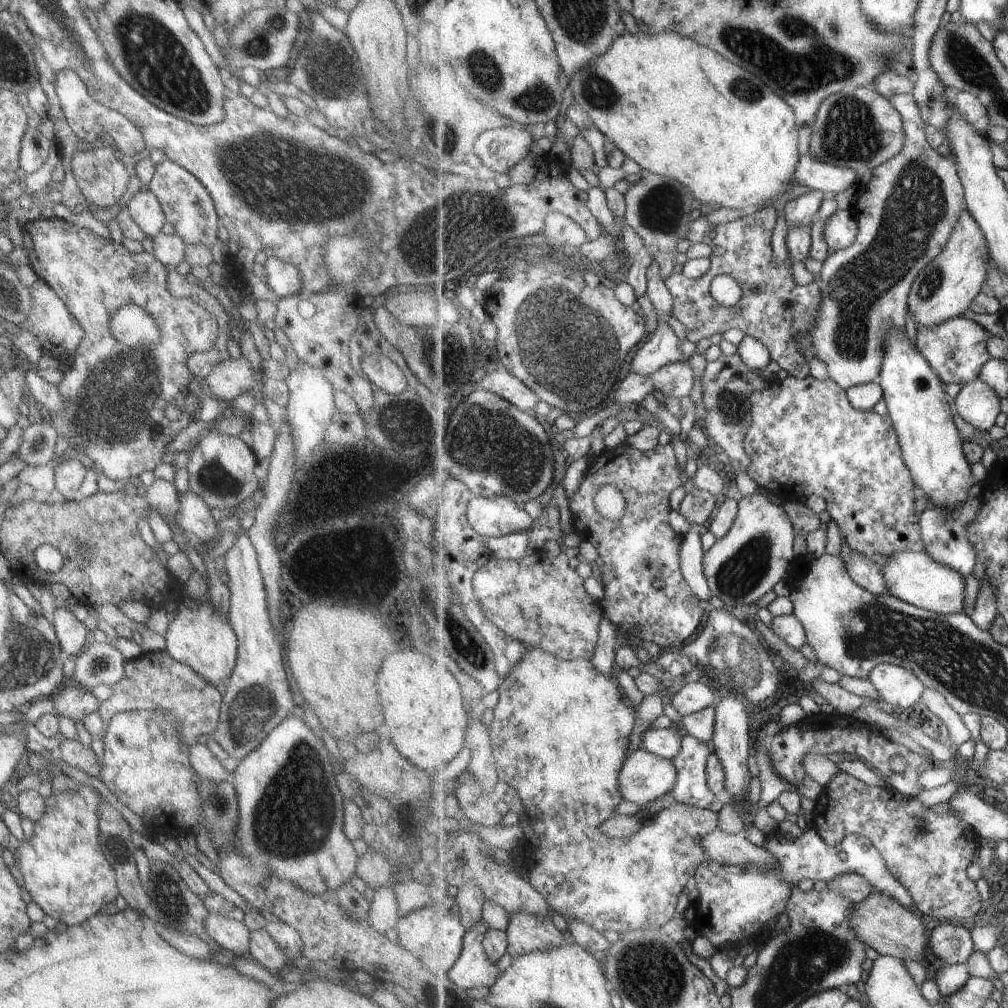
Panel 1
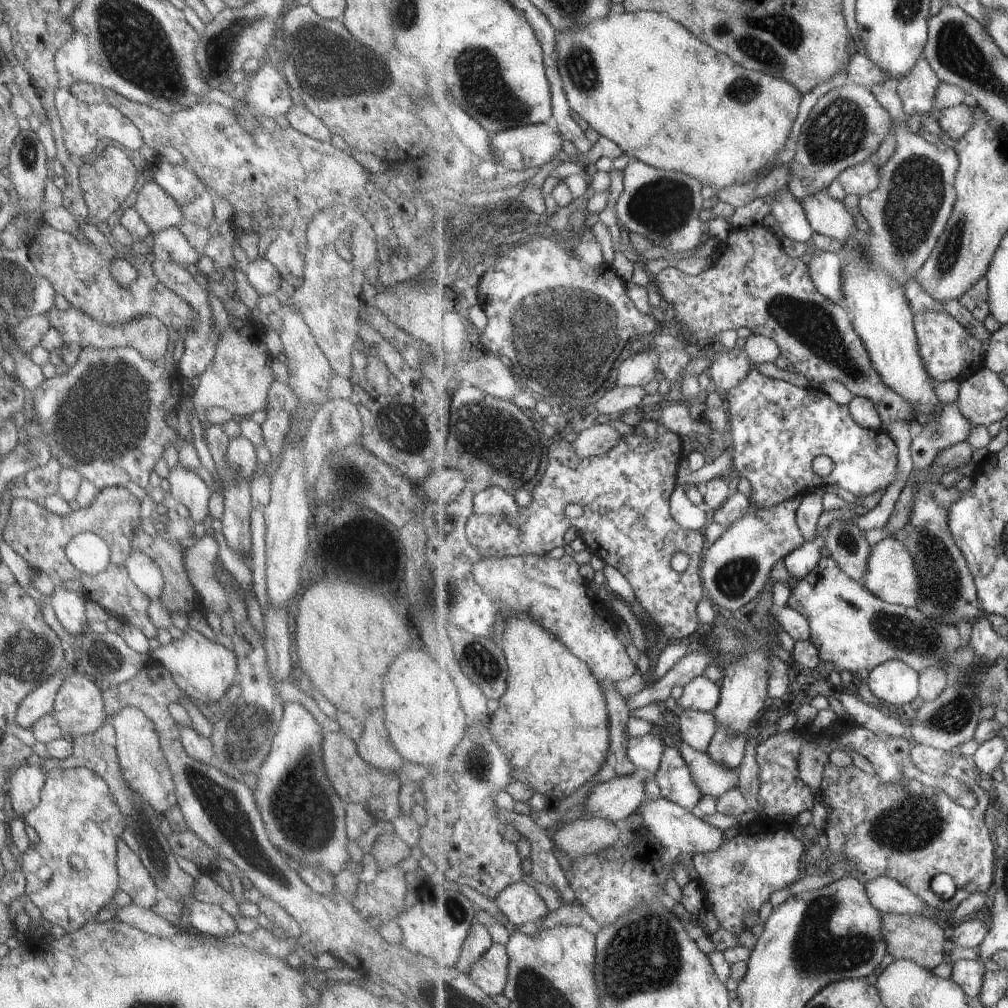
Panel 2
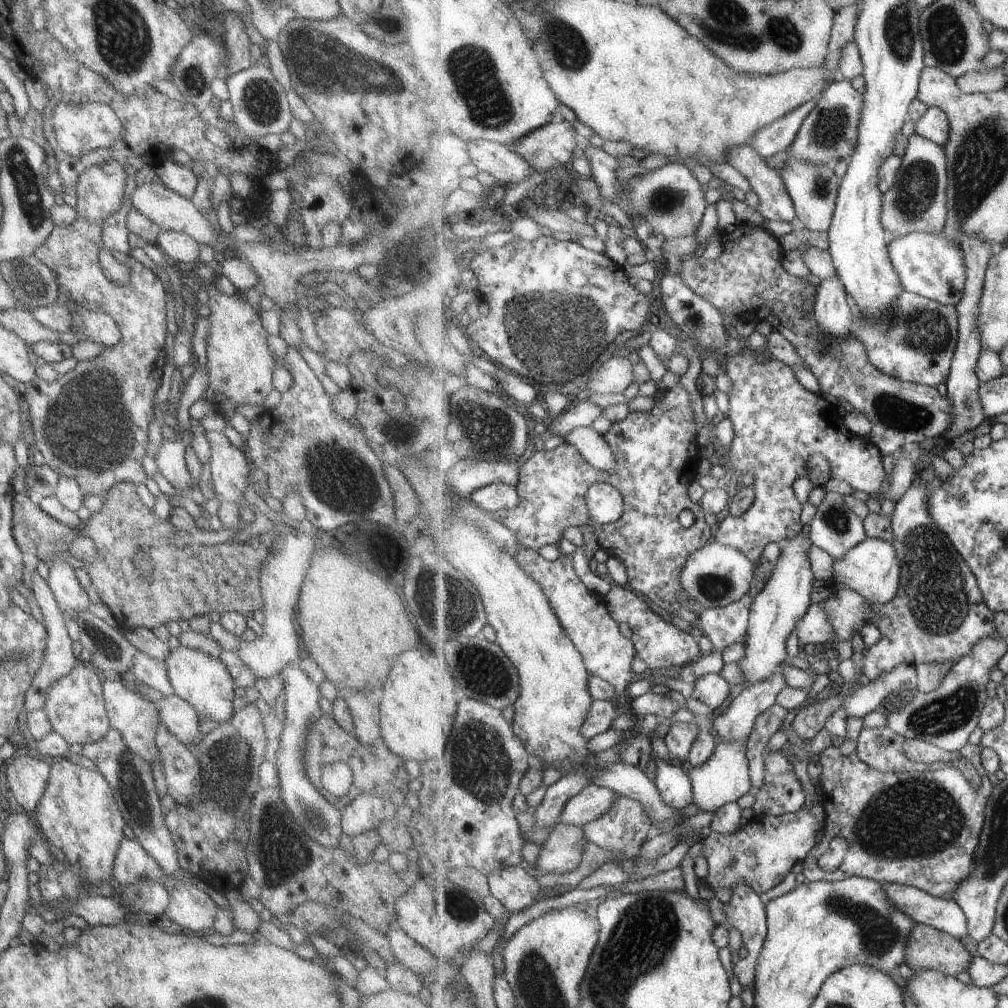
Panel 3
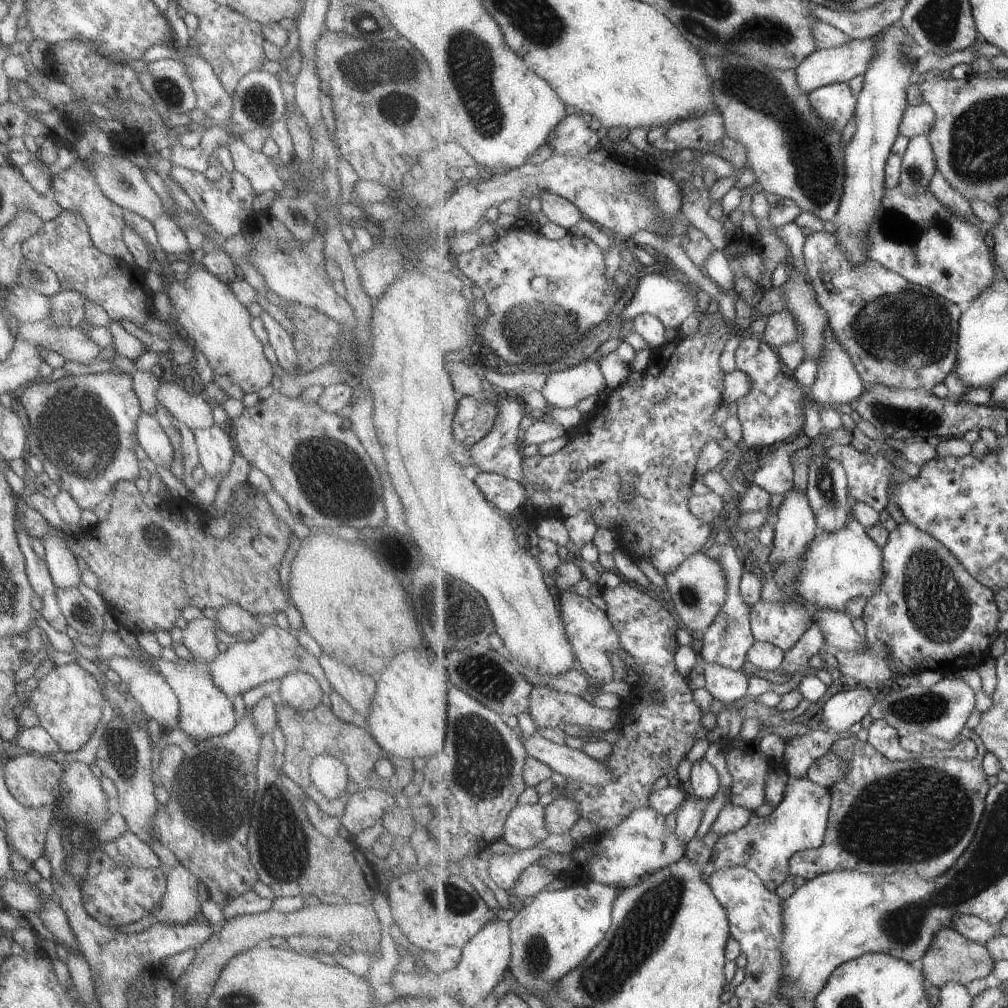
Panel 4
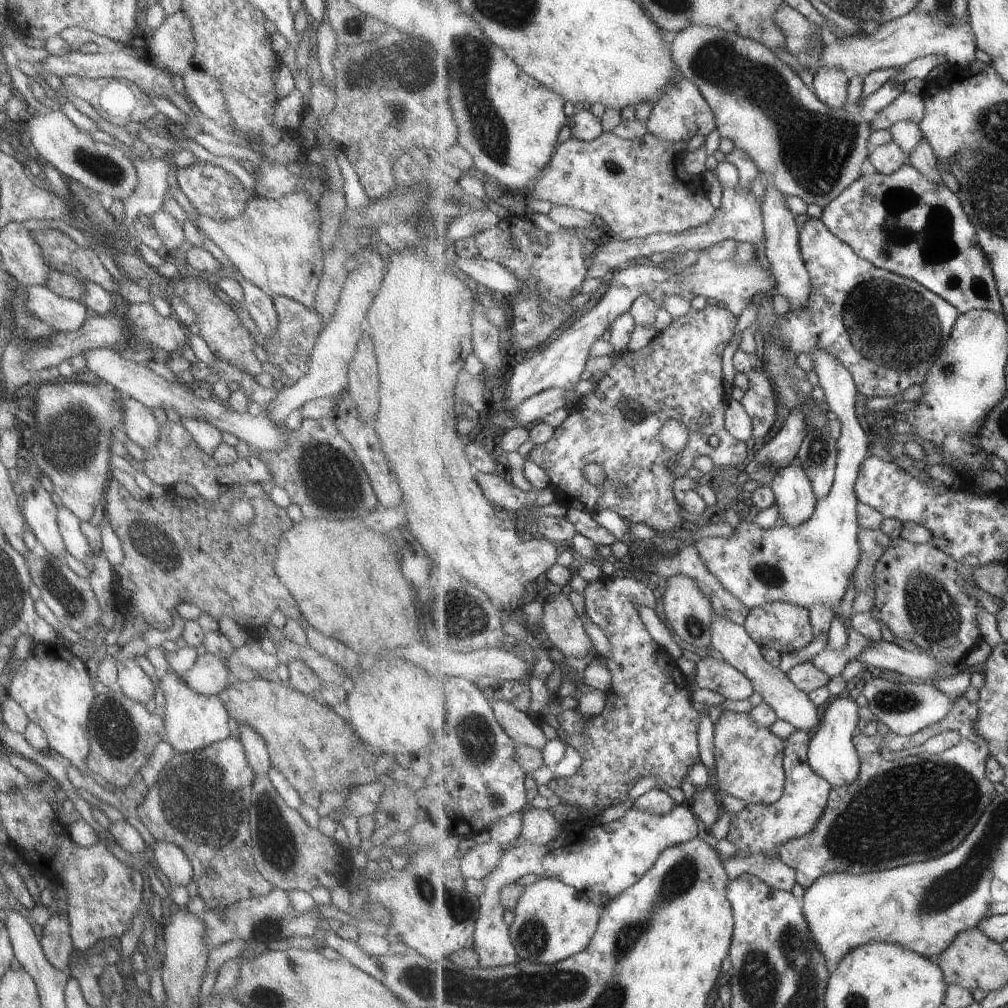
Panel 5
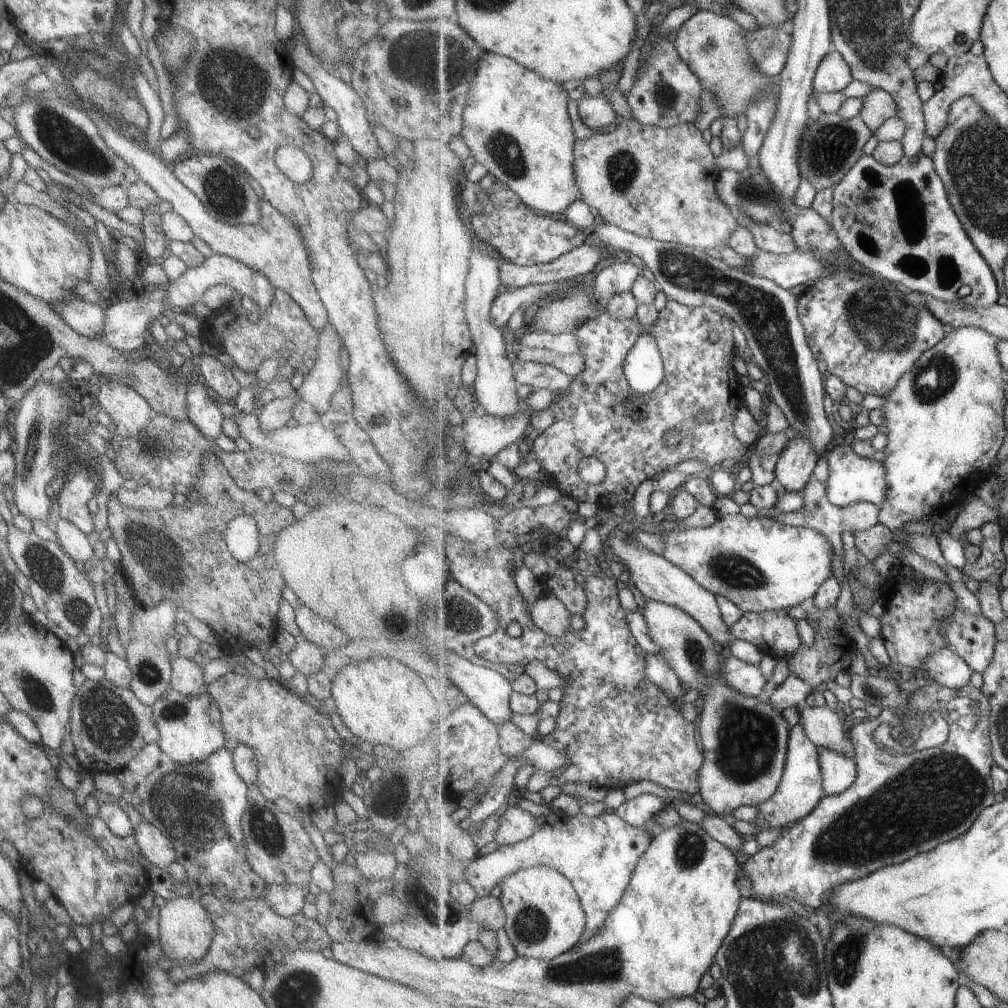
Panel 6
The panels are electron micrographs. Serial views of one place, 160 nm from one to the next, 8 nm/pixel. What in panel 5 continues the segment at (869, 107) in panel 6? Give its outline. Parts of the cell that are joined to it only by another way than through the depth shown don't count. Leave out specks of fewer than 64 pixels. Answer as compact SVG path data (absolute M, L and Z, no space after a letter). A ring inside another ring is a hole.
M903 92L890 100L891 103L883 110L870 116L873 130L881 128L890 130L899 121L911 121L920 125L925 118L926 106L921 95L915 96Z

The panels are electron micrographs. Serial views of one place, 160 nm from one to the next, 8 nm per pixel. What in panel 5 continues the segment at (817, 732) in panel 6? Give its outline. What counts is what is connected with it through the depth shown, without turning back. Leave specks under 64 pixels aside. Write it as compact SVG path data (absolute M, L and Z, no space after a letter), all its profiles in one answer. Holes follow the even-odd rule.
M714 612L710 650L737 667L737 670L740 670L753 683L754 690L763 695L764 702L775 710L779 719L788 721L795 729L807 732L813 730L821 722L822 716L819 714L819 708L811 697L795 686L787 672L783 672L781 668L771 664L764 657L762 646L751 638L744 626L733 623L731 619Z

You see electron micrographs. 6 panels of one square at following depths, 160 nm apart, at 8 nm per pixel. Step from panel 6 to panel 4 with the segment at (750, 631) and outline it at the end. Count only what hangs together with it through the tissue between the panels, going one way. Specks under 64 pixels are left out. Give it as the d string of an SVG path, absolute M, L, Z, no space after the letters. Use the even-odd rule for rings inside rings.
M761 599L751 611L753 636L787 652L807 632L809 614L795 600L773 602Z

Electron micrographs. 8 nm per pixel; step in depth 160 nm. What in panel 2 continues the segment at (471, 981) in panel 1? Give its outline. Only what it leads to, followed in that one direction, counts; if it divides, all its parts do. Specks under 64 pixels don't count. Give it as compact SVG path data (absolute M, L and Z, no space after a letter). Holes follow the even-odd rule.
M493 944L468 972L489 996L503 994L508 983L510 956L506 945Z

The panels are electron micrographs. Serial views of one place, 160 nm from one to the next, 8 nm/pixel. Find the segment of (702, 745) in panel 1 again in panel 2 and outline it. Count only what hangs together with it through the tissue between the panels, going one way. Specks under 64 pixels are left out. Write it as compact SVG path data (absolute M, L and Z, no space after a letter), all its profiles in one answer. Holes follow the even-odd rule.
M672 745L667 747L655 777L662 797L690 811L694 810L703 798L704 792L695 782L679 748Z

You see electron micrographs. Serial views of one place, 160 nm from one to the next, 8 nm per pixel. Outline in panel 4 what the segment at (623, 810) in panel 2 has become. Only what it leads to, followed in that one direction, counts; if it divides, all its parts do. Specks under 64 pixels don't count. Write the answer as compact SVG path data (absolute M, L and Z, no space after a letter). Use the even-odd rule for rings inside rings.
M559 797L546 808L546 825L550 833L570 832L581 818L578 804L569 797Z

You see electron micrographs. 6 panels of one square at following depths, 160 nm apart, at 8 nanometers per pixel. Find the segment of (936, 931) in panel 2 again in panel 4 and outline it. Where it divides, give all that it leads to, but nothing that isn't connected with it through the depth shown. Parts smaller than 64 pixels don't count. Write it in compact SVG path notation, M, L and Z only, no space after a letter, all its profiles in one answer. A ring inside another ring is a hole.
M942 927L934 934L933 940L926 950L922 967L924 977L934 986L940 988L942 984L949 981L969 984L973 980L985 978L992 974L996 961L990 957L990 952L984 943L978 943L962 937L951 927Z

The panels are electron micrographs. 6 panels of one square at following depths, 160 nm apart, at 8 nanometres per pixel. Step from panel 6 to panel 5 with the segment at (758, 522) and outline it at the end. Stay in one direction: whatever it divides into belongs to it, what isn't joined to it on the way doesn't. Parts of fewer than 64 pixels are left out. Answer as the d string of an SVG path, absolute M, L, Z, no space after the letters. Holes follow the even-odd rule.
M815 349L807 354L814 363L814 372L819 384L825 389L827 410L841 422L841 435L838 442L838 463L836 468L836 481L828 496L818 501L816 513L799 526L788 526L779 523L777 526L762 529L755 522L743 521L735 533L723 538L719 536L703 537L695 542L703 561L715 576L750 609L767 604L768 602L781 601L793 603L809 608L813 605L837 607L841 604L843 596L849 590L851 578L862 560L860 545L860 514L858 507L861 502L857 498L856 484L860 478L860 468L870 455L872 446L869 434L865 432L867 425L858 415L856 402L858 399L858 386L849 369L823 349Z

